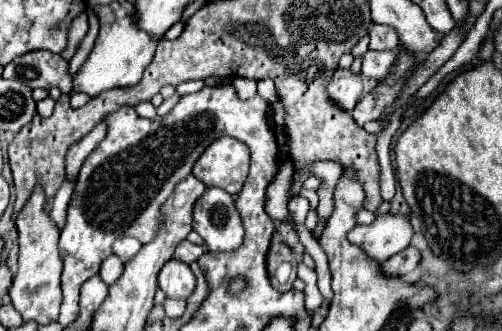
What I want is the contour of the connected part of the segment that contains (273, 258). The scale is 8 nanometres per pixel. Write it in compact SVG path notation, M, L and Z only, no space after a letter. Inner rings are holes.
M276 234L272 238L272 248L268 252L268 276L272 280L272 286L284 292L290 290L292 282L296 280L296 266L298 266L296 254Z

